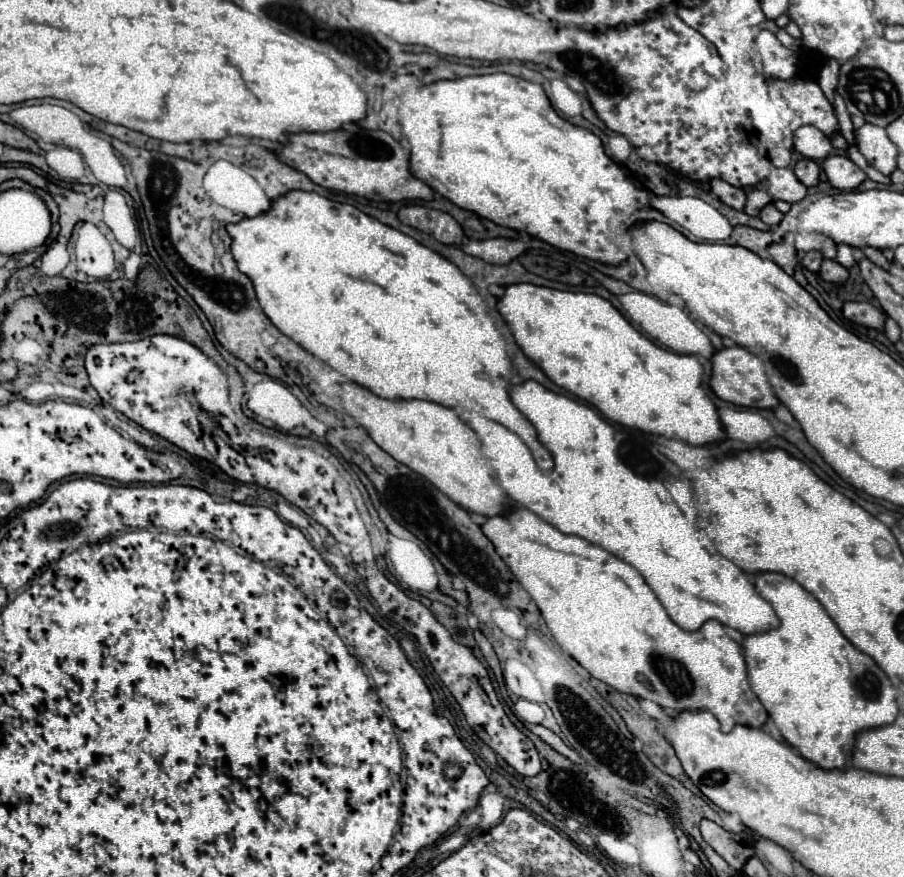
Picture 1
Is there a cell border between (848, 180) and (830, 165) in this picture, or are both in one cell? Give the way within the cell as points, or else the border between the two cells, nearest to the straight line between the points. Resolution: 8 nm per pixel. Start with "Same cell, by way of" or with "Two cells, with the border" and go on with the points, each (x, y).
Same cell, by way of (838, 174)

